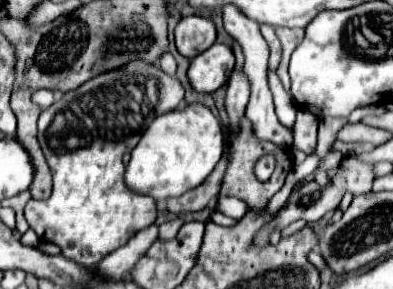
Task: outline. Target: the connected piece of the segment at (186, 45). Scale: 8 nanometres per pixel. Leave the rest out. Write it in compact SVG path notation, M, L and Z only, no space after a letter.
M187 16L175 28L175 44L179 54L195 58L215 42L215 24L211 18Z

